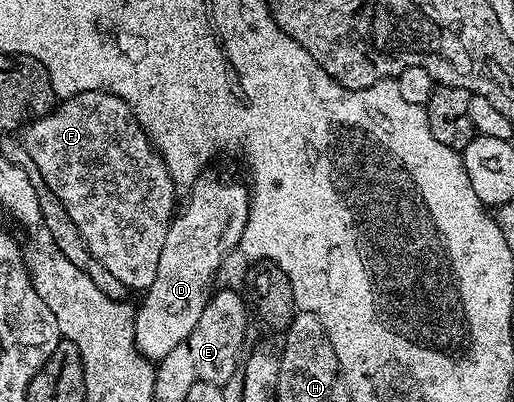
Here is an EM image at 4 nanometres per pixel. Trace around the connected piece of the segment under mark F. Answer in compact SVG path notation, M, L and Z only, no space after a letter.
M87 91L64 98L53 112L37 117L24 126L24 133L23 142L32 162L39 167L47 187L63 201L91 255L129 291L149 289L151 283L155 283L159 251L163 251L163 239L167 239L169 223L175 216L173 200L178 190L167 171L165 160L154 149L131 107L110 93Z

